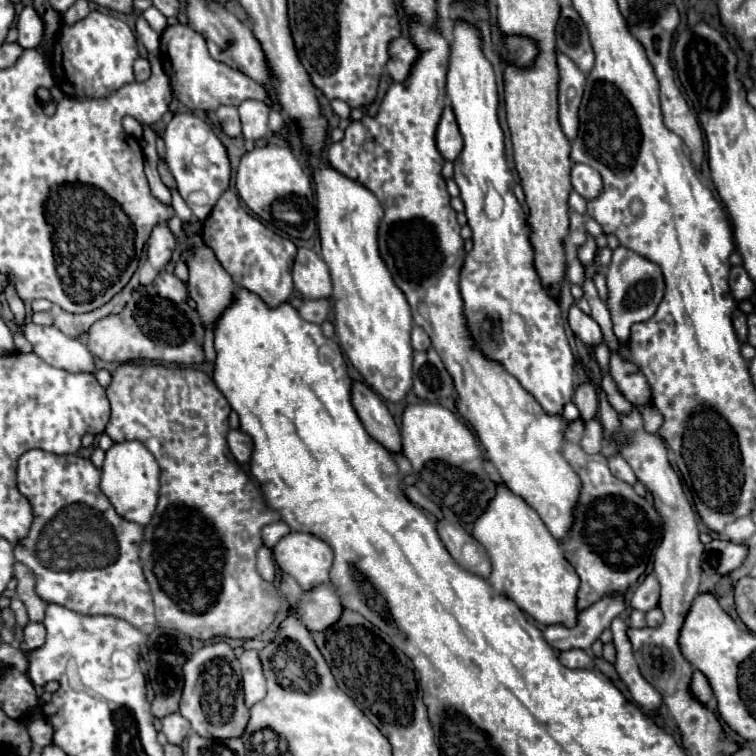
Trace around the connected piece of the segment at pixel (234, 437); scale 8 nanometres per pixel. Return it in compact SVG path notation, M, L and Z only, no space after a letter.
M232 429L228 433L228 447L230 447L230 453L234 455L234 459L238 463L248 463L250 461L250 455L252 455L252 439L246 433Z

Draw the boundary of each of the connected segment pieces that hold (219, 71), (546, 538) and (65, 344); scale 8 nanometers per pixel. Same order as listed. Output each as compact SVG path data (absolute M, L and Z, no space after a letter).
M176 25L176 27L168 27L162 33L160 57L162 57L164 71L170 77L174 97L192 111L194 109L216 111L220 105L236 105L238 107L246 99L258 99L264 103L272 103L264 85L252 81L248 75L244 75L236 69L230 69L224 63L214 61L208 53L206 41L188 27Z
M504 483L496 485L496 497L492 497L488 513L484 513L480 521L474 521L472 537L484 545L492 561L490 585L496 595L510 597L524 613L542 625L576 625L576 591L580 579L572 565L564 561L560 543L550 535L540 515L522 497L514 495Z
M26 323L22 327L24 337L32 343L34 353L44 359L48 365L72 371L72 373L94 373L94 355L88 351L84 343L72 339L54 325L42 327L34 323Z

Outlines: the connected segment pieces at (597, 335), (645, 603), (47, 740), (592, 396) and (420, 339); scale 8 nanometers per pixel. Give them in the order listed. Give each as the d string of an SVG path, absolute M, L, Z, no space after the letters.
M572 303L570 311L568 311L568 325L570 329L576 333L576 337L580 337L580 341L584 345L598 345L602 341L602 331L600 331L600 325L586 313L582 313L576 303Z
M650 573L646 575L646 579L634 589L632 597L630 597L630 605L638 611L650 611L654 607L658 607L660 601L660 583L658 579Z
M38 717L38 719L34 719L34 721L30 723L28 733L30 733L30 737L32 737L32 743L38 745L38 747L46 747L46 745L52 743L52 727L50 727L50 723L48 723L46 719L42 719L42 717Z
M592 383L578 385L572 401L578 407L578 411L580 411L580 415L582 415L584 421L592 419L598 413L598 395L596 395L596 389L594 389Z
M420 327L412 329L412 347L416 351L424 351L430 347L430 337L424 333L424 329L420 329Z

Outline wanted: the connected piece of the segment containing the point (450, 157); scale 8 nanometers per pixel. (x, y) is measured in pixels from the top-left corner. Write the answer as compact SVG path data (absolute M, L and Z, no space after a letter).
M450 105L444 107L442 119L440 119L440 125L436 131L436 143L438 143L438 151L442 153L442 157L446 161L454 161L462 151L462 145L464 145L462 135L458 131L456 117L454 117Z

